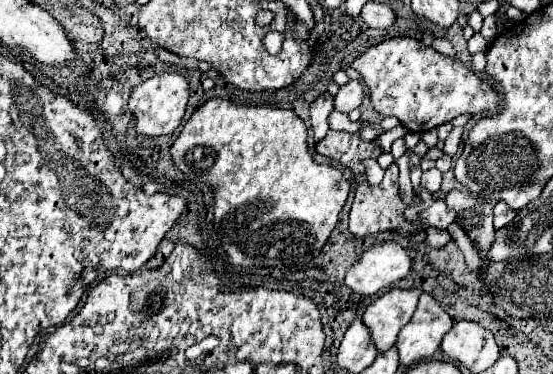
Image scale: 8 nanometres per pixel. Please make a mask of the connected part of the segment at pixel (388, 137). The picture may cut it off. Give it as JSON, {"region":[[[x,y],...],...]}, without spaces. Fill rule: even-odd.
{"region":[[[398,125],[397,127],[389,131],[385,131],[385,133],[383,133],[383,135],[381,135],[381,137],[379,137],[379,139],[377,139],[375,143],[377,143],[377,145],[379,145],[379,147],[381,147],[383,151],[385,151],[385,153],[389,153],[389,151],[391,151],[391,146],[394,141],[398,138],[405,136],[405,134],[407,133],[408,129],[406,129],[402,125]]]}

